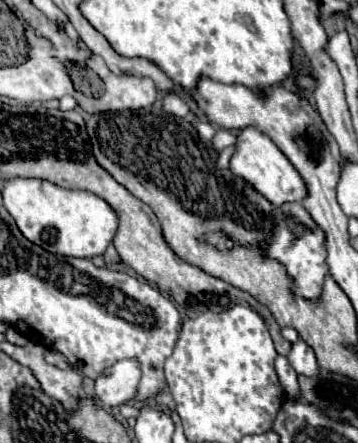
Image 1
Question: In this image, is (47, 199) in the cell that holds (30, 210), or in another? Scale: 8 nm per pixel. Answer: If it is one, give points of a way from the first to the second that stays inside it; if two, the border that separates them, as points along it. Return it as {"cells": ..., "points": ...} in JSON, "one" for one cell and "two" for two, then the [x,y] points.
{"cells":"one","points":[[38,207]]}

